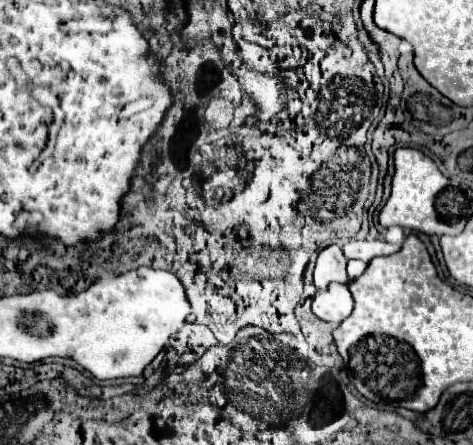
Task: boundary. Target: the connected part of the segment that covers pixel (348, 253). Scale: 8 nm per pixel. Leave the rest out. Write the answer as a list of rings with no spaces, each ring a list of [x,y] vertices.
[[[350,240],[348,244],[344,244],[344,256],[350,258],[358,258],[364,262],[370,262],[376,256],[388,256],[400,250],[398,244],[390,244],[384,240]]]

